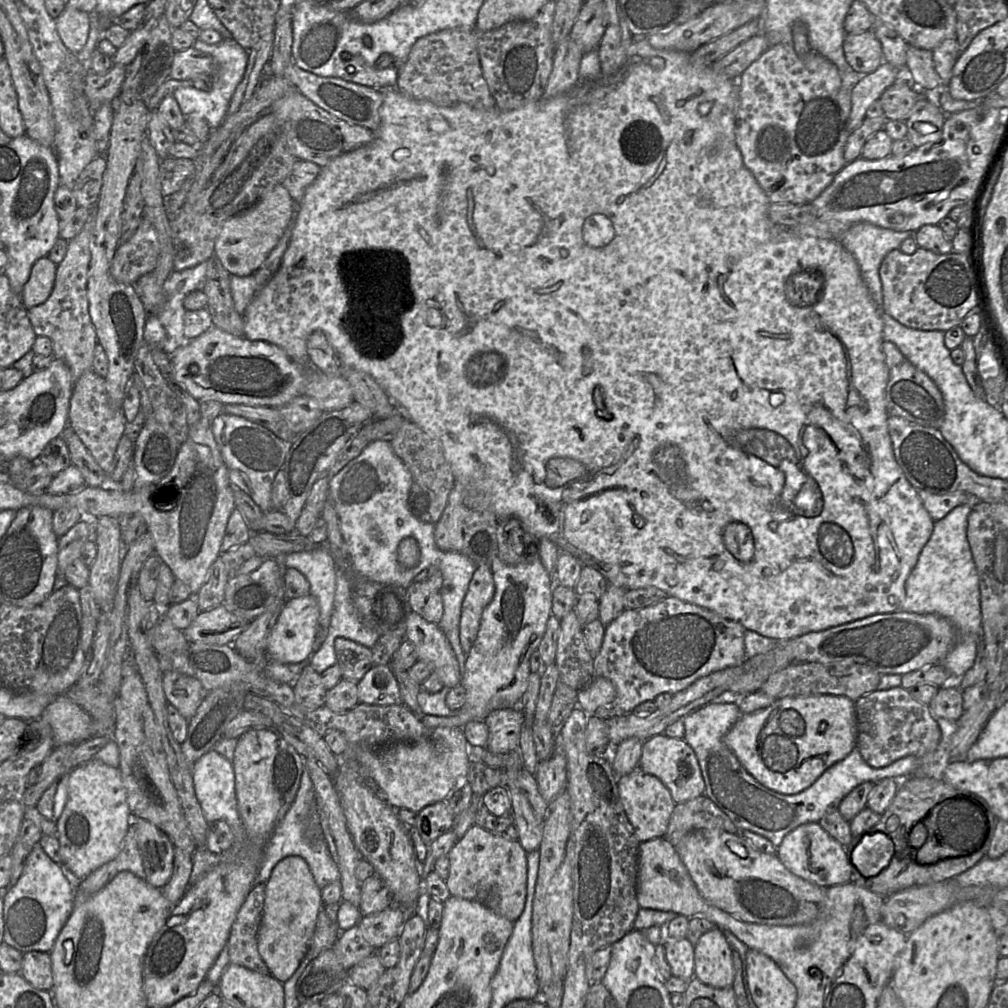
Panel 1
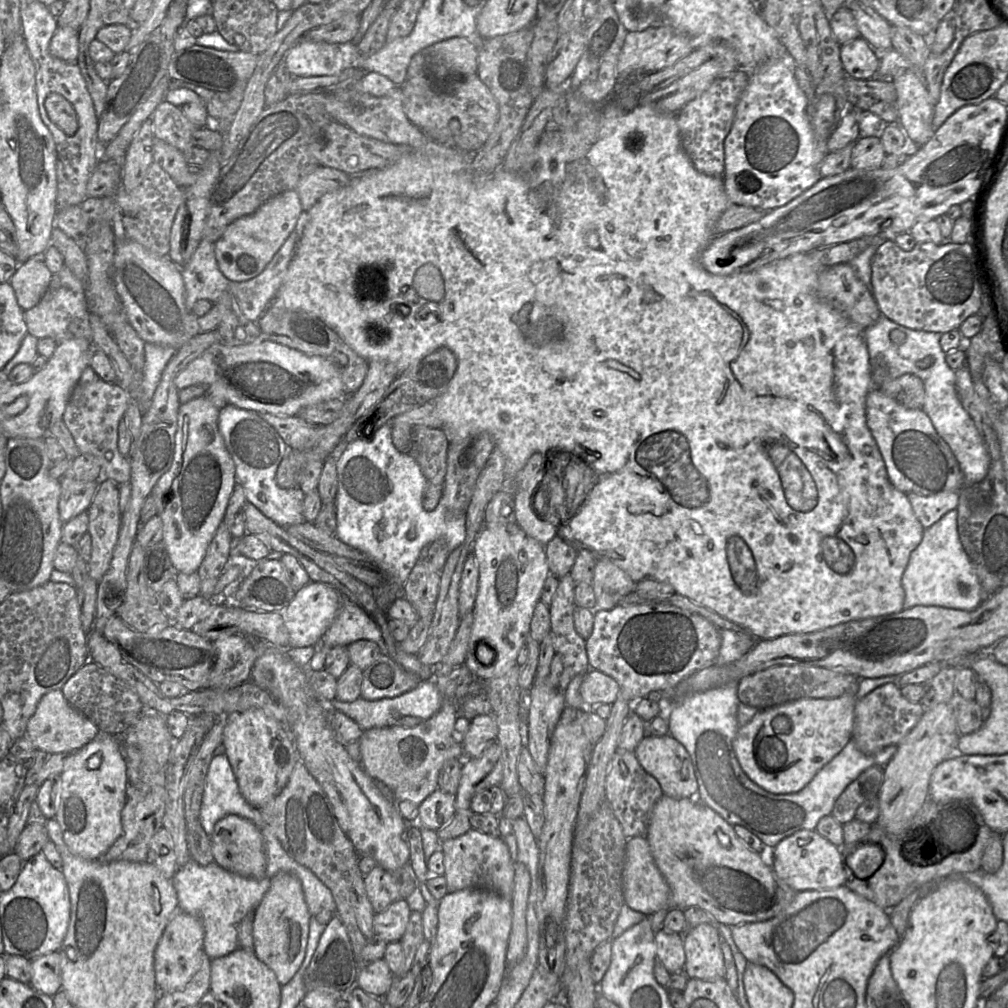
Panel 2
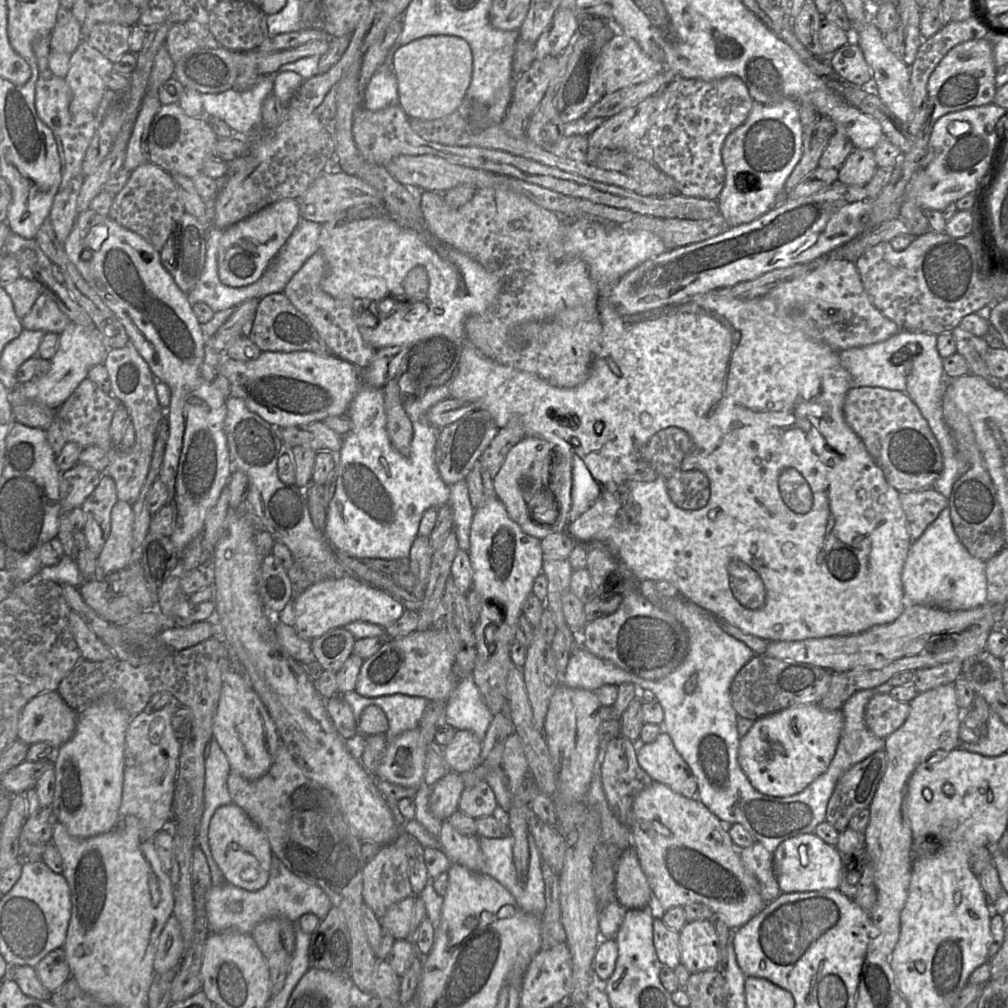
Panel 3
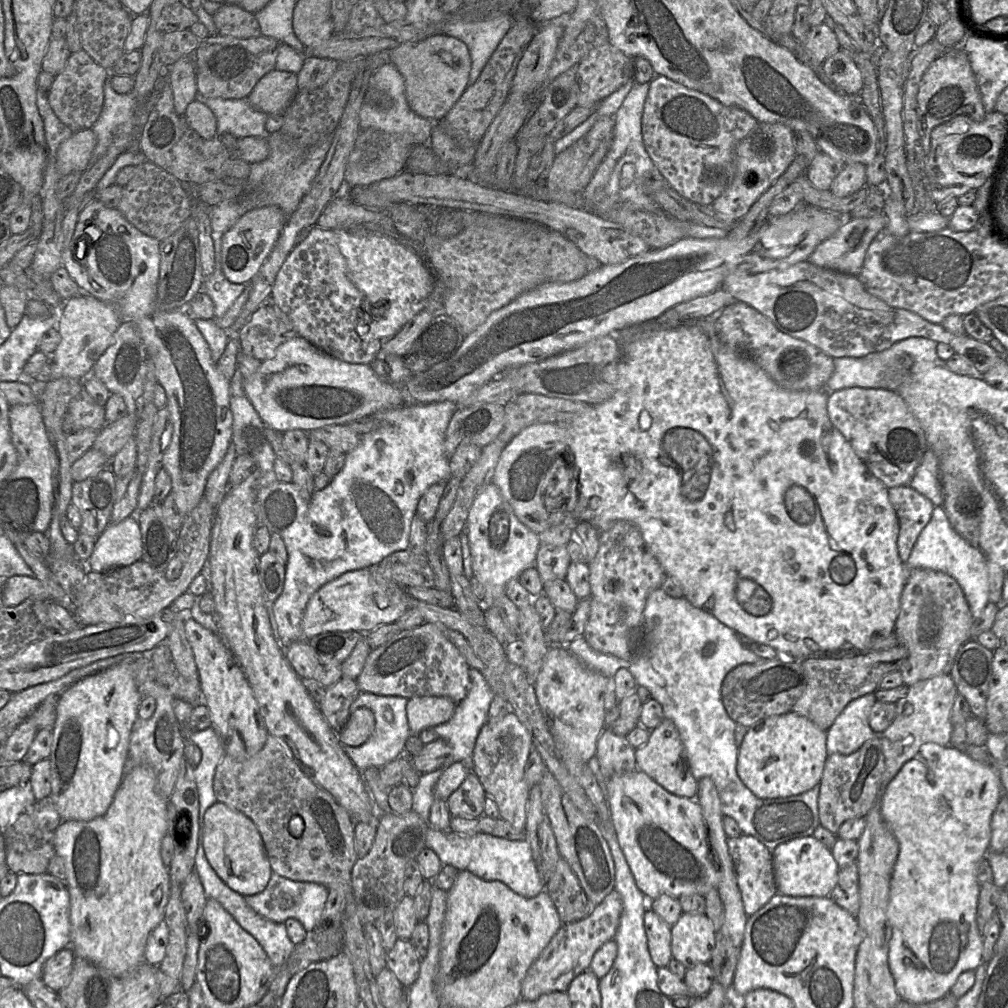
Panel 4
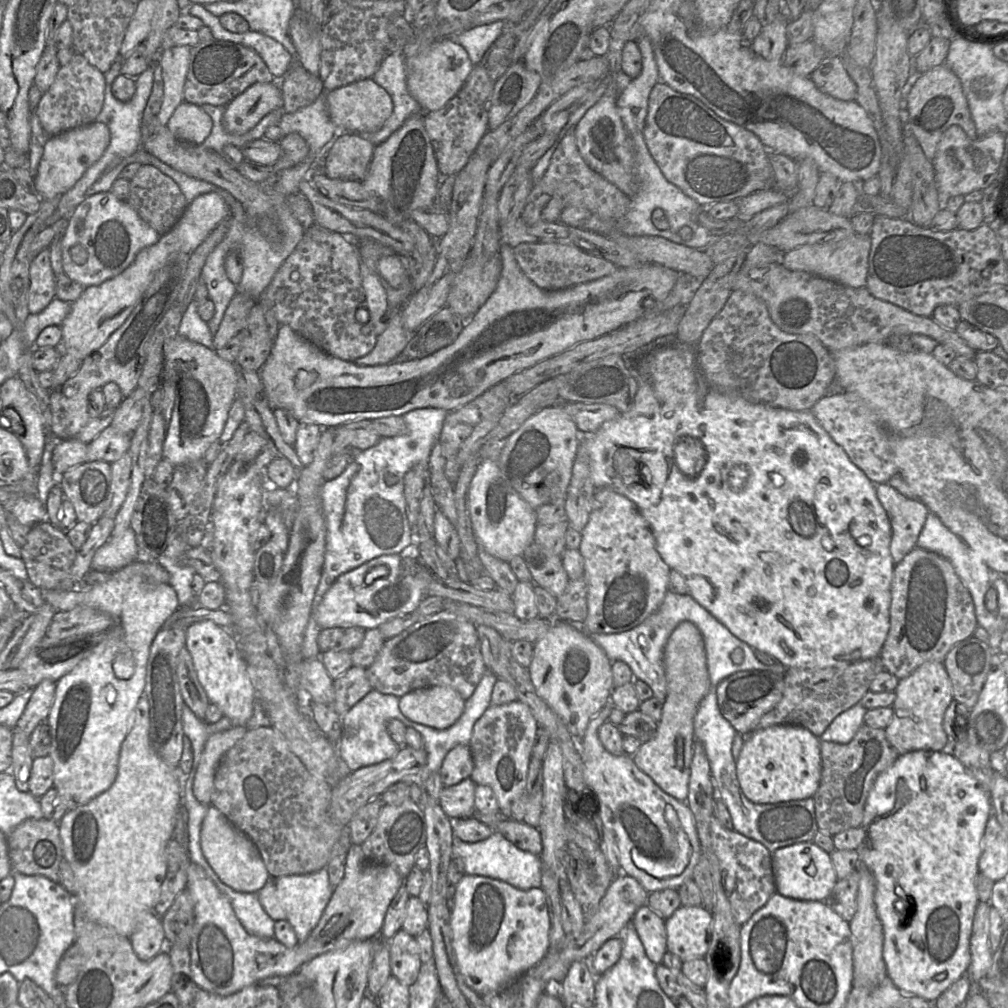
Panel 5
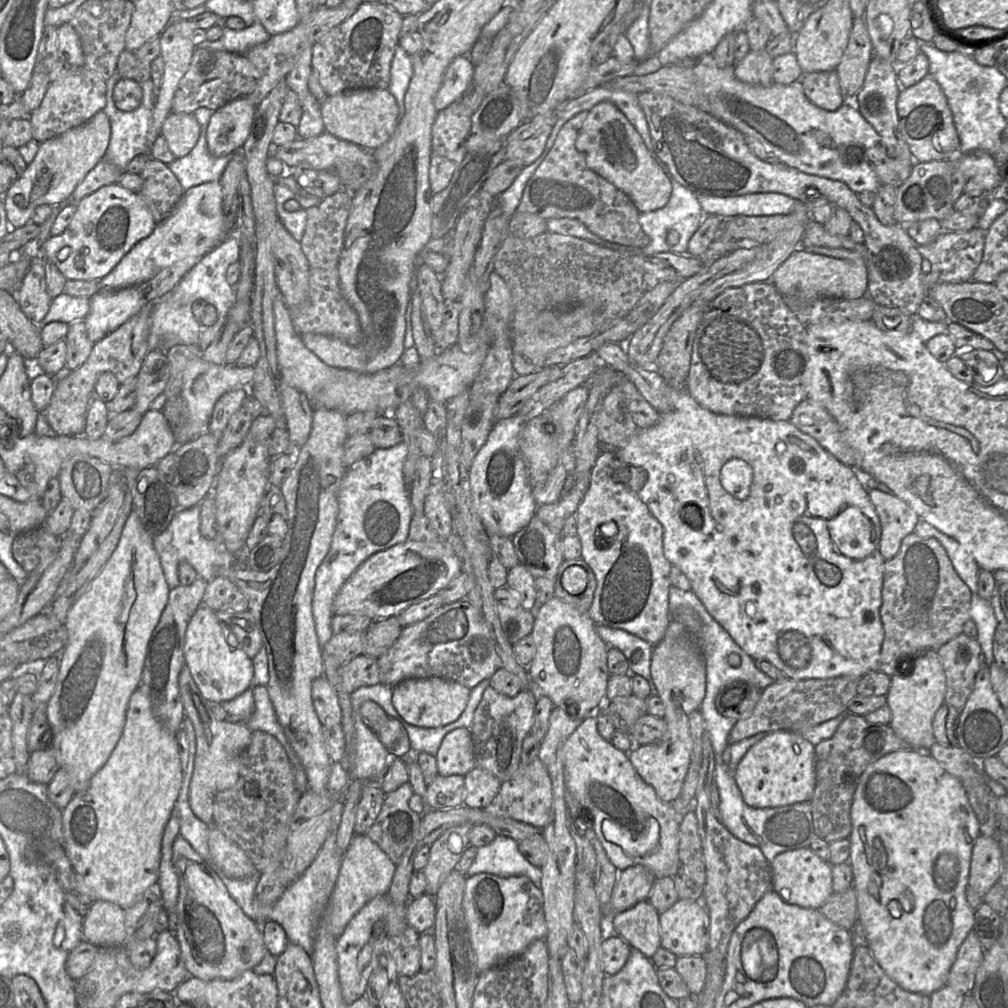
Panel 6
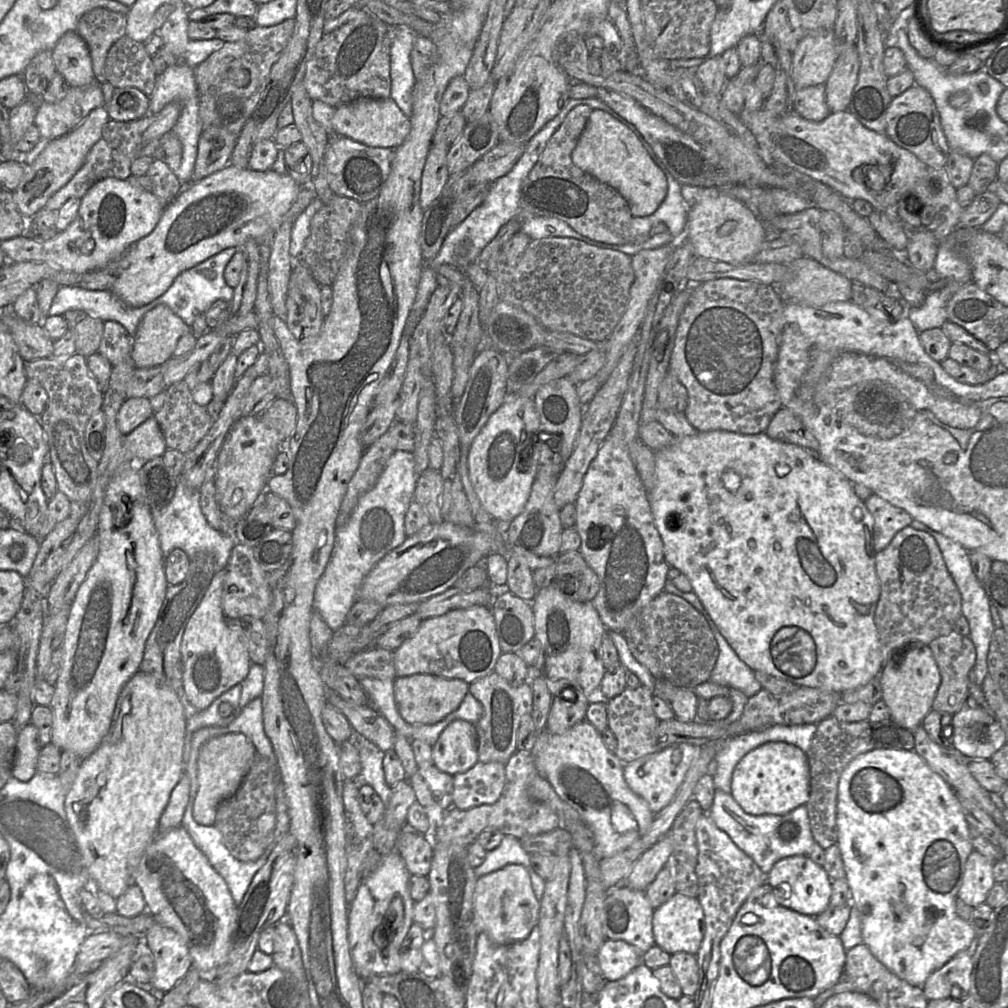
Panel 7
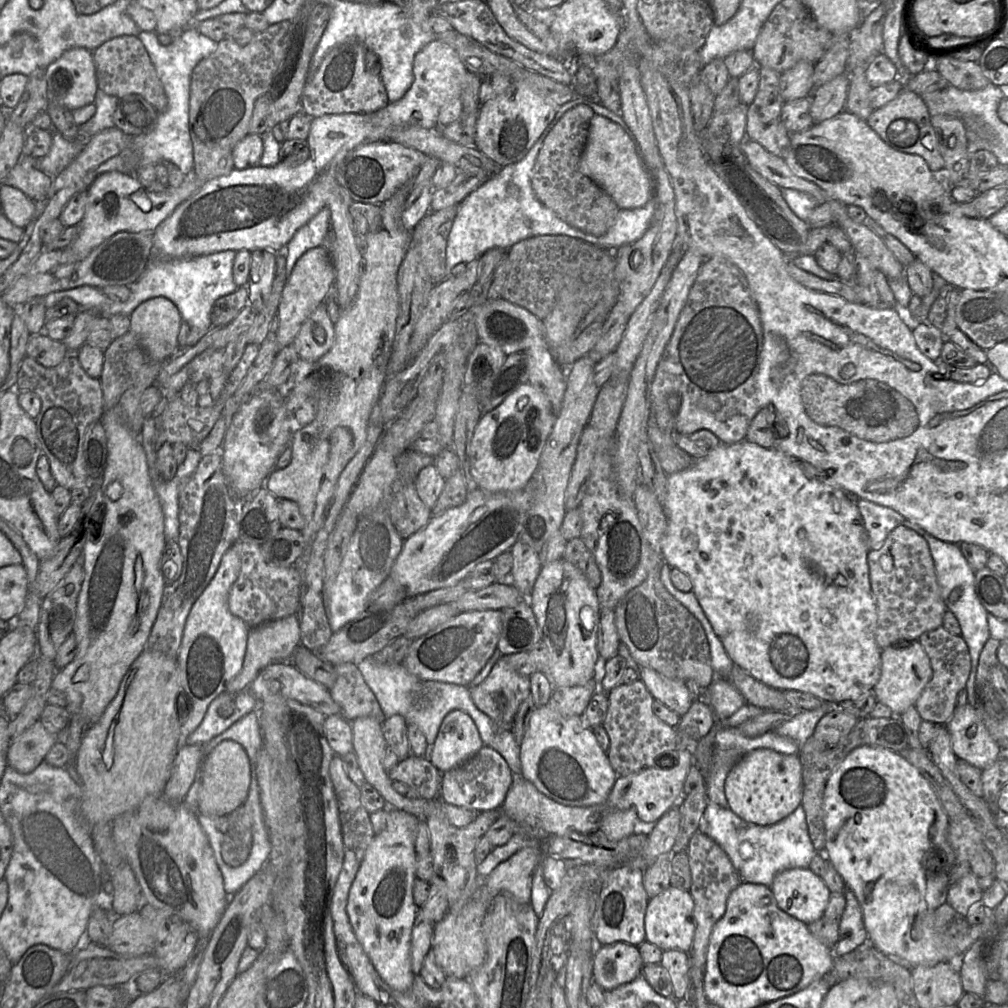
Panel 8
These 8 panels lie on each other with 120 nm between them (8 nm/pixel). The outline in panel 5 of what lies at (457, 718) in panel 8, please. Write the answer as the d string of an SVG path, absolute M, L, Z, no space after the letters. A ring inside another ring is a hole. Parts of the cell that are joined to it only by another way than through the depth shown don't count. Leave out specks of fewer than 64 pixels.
M457 745L445 756L440 776L444 787L456 785L466 778L471 778L474 768L469 745Z

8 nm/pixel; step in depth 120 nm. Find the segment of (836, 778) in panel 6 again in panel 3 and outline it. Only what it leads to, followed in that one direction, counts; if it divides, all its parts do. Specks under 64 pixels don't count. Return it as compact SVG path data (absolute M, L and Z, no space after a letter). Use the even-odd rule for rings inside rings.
M877 751L847 770L828 801L826 819L839 833L852 816L870 806L886 769L886 753Z

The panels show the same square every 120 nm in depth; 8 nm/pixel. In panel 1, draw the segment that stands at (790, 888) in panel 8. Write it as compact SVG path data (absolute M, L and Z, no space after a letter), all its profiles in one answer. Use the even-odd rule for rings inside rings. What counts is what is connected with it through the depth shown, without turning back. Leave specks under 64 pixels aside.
M818 822L802 824L787 833L777 847L776 855L791 873L822 888L851 880L851 865L845 847L832 838Z

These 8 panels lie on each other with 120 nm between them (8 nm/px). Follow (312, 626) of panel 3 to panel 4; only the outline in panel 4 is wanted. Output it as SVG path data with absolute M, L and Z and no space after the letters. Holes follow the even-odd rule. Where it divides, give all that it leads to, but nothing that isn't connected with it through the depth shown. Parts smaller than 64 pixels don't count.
M378 565L350 571L320 587L309 599L303 619L305 640L332 631L357 631L367 634L385 624L395 623L408 609L404 587L387 580Z

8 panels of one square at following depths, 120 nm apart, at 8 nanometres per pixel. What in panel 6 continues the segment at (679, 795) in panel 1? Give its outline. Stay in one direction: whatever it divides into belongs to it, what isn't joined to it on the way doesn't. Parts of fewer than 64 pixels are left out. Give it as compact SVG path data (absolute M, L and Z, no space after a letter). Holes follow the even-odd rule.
M671 620L661 641L653 647L650 672L665 707L667 731L660 741L634 745L628 758L640 777L652 786L657 796L670 803L680 794L691 763L693 741L689 715L700 708L706 691L706 665L701 640L686 625Z

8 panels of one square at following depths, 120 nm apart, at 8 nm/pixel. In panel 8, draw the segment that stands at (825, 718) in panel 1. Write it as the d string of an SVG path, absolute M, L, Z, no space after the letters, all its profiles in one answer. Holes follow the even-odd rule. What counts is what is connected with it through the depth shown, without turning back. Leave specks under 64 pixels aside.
M758 748L743 756L725 780L728 808L746 822L772 825L790 815L802 802L803 780L799 755Z

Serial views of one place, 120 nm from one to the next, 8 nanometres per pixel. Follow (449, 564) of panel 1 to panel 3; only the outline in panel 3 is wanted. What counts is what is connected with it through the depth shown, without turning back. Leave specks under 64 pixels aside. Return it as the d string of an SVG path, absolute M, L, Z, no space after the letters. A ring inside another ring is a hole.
M358 370L359 387L346 412L351 419L351 429L343 436L335 494L326 509L325 528L319 530L327 544L325 562L340 567L336 551L360 560L408 559L424 512L444 505L452 509L459 548L469 552L474 508L468 488L465 481L449 486L442 480L436 464L440 429L427 420L428 410L450 397L449 384L431 388L420 397L403 400L403 408L413 427L409 455L404 456L391 445L387 434L383 389L361 383L362 370Z

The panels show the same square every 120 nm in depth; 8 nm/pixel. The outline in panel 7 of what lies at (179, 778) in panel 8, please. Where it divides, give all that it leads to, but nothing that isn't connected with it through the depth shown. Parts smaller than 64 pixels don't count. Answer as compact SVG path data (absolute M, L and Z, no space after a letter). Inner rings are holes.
M183 773L174 787L169 802L159 821L158 834L182 826L182 819L189 800L191 781L187 773Z

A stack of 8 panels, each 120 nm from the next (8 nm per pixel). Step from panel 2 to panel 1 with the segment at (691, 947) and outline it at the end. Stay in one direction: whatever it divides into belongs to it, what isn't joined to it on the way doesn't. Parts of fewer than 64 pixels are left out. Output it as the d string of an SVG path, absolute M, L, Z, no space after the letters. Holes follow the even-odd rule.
M714 927L694 945L694 976L715 988L732 987L735 970L732 947L724 931Z

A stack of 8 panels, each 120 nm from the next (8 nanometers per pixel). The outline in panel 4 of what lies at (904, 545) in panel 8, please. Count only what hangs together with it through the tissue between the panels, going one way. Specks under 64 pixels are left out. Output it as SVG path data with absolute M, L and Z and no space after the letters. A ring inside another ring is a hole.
M930 569L908 571L900 599L900 612L894 628L899 645L907 650L907 656L902 659L898 668L903 677L903 685L912 686L938 675L949 675L959 648L971 639L970 629L973 621L963 590L953 577Z

